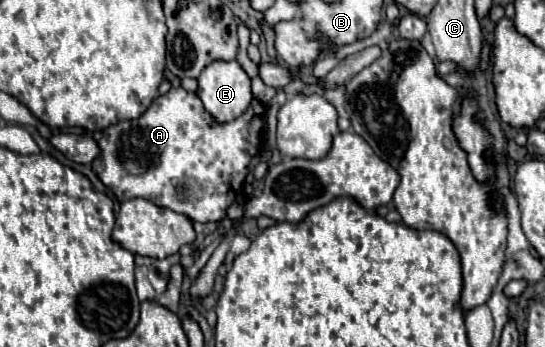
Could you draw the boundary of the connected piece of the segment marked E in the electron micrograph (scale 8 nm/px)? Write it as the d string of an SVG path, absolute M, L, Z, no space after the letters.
M238 60L210 62L198 76L196 94L216 122L228 122L242 116L254 98L250 78Z

